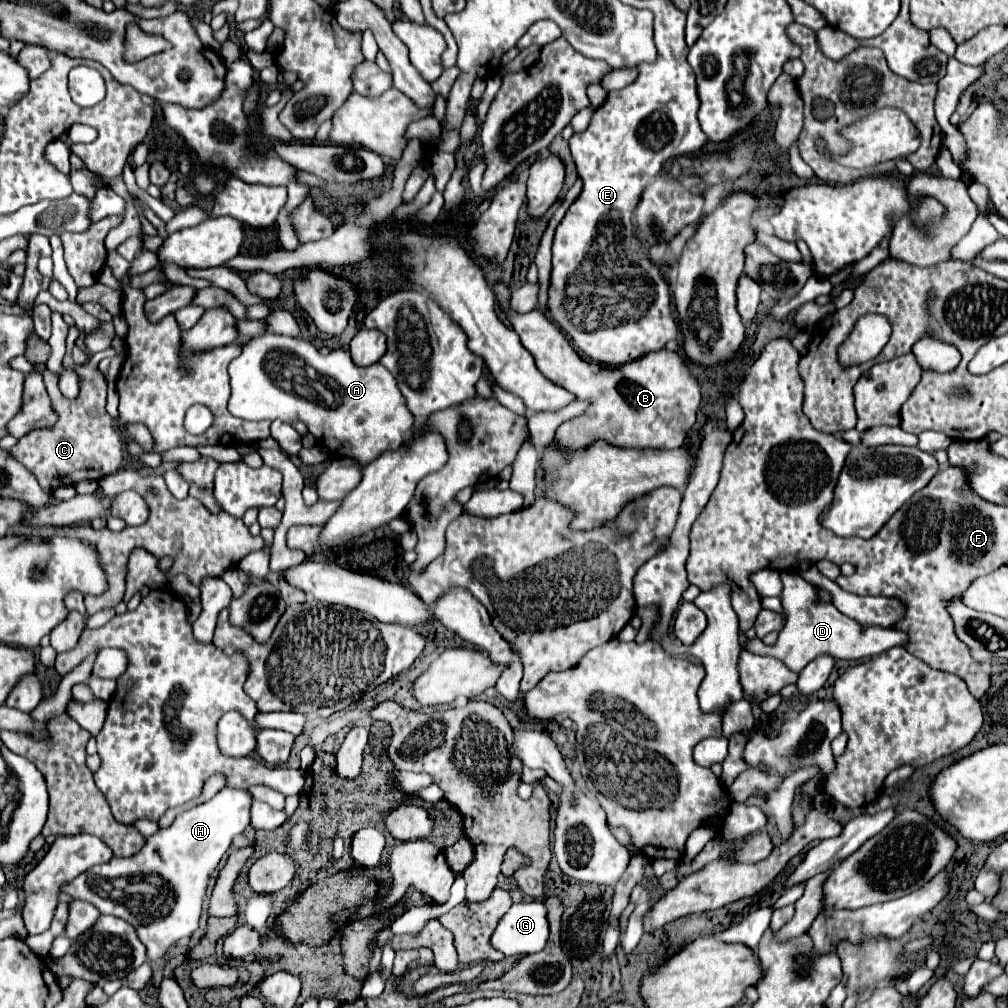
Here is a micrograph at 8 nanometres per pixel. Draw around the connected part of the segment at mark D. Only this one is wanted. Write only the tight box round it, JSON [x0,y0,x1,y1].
[746,573,908,673]

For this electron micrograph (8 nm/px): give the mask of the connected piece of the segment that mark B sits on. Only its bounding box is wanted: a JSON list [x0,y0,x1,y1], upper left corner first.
[494,283,700,447]

